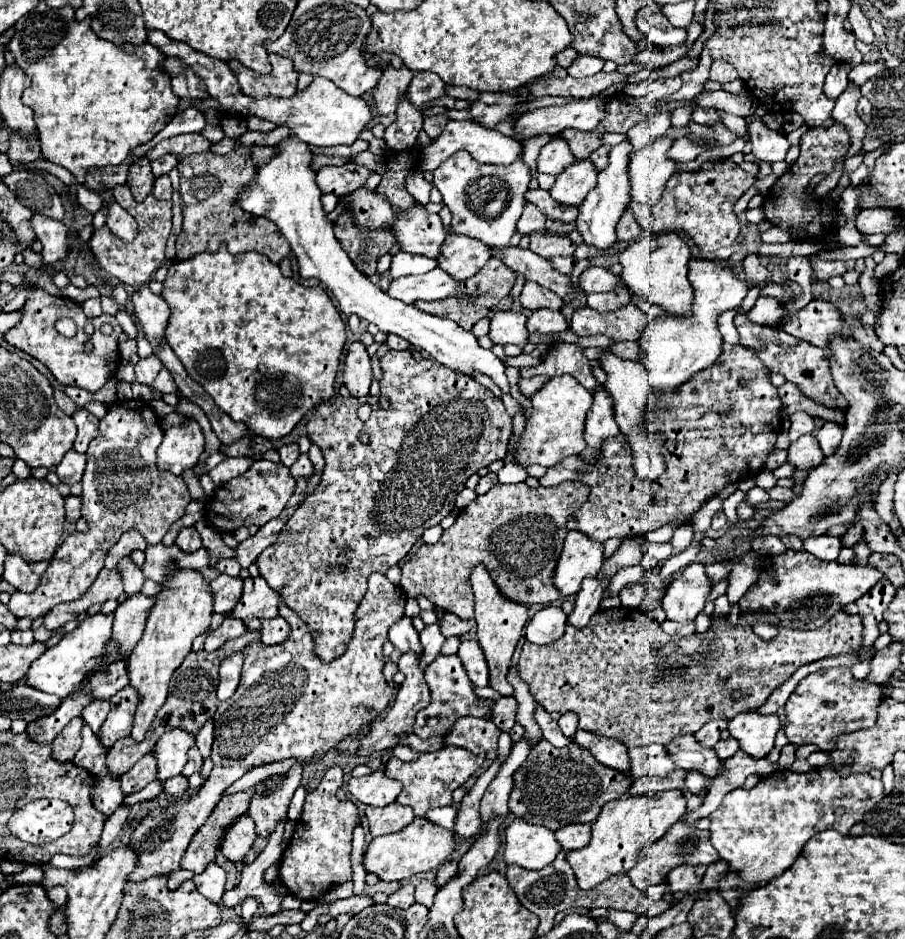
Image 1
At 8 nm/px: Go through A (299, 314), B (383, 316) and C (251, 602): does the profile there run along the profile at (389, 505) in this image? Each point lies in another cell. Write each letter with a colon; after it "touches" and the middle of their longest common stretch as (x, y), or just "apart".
A: touches (322, 402)
B: touches (450, 368)
C: touches (272, 587)

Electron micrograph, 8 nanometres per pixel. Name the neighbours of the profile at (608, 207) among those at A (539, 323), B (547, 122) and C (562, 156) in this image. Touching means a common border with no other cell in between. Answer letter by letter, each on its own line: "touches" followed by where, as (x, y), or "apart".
A: apart
B: apart
C: apart

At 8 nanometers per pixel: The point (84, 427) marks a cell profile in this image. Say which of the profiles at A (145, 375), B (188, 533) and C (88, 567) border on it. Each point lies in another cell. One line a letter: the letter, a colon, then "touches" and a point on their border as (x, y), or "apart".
A: apart
B: apart
C: touches (94, 438)

